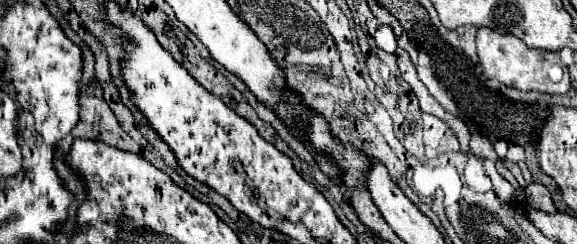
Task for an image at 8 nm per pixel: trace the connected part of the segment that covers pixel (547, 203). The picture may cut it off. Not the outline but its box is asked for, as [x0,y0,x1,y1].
[525,183,557,215]

